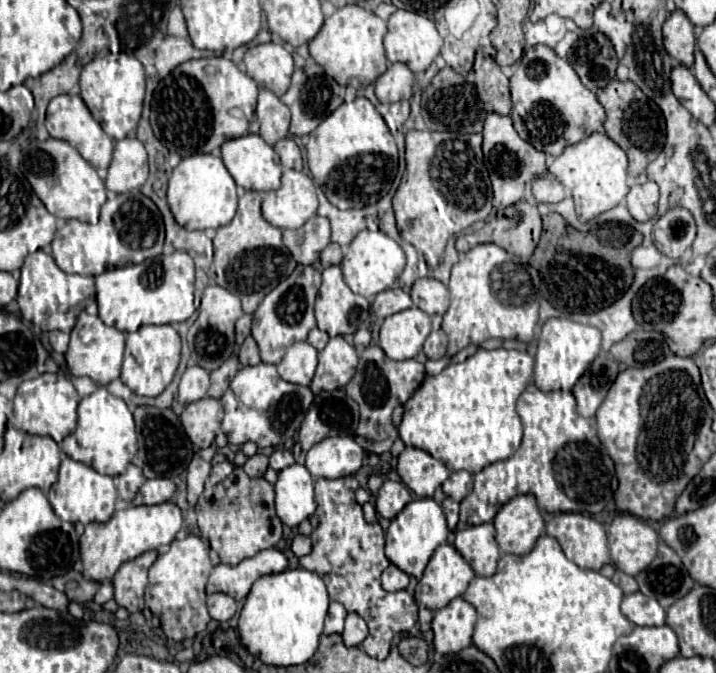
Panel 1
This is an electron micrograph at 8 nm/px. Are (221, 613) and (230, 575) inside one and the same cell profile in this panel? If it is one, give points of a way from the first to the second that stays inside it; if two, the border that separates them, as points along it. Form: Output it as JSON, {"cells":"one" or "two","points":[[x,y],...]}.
{"cells":"two","points":[[206,595],[215,592],[223,592],[223,594],[228,594],[229,596],[232,596],[236,601],[240,603]]}

